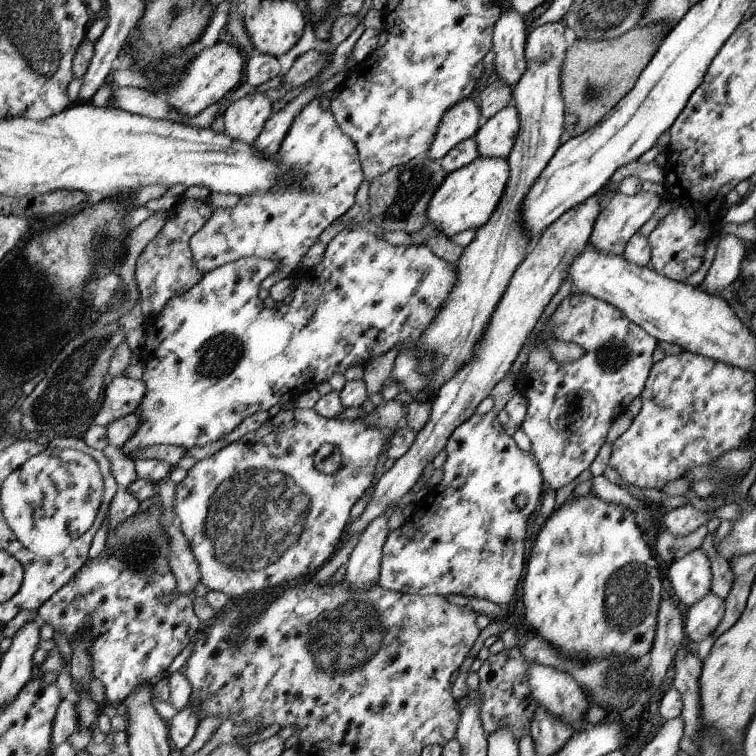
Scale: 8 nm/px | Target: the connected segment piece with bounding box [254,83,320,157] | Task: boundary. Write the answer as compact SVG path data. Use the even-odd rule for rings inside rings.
M316 83L302 91L292 102L284 109L277 112L267 120L266 126L263 128L262 134L255 141L255 148L263 154L264 157L276 156L280 145L294 120L294 117L300 112L300 109L308 104L314 97L320 83Z

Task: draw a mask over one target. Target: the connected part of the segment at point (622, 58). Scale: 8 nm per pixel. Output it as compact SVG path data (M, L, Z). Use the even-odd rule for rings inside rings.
M641 23L617 39L576 39L572 46L568 46L560 73L565 104L564 130L574 137L598 124L632 90L666 34L667 27L663 23Z

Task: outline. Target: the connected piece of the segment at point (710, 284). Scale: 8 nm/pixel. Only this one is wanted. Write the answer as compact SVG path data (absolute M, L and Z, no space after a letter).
M721 235L717 253L698 288L717 295L739 278L741 262L749 245L743 245L735 235Z

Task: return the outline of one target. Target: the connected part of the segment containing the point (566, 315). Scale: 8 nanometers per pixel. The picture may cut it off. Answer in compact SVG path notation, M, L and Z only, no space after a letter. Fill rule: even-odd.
M572 294L564 298L548 321L555 339L576 344L577 348L584 350L584 354L576 362L560 364L553 359L547 345L536 347L530 351L527 364L519 372L516 383L527 402L526 416L520 428L530 438L531 453L536 457L546 487L557 491L589 468L606 442L611 424L626 413L636 396L642 394L654 364L652 354L658 340L609 302L590 295Z

